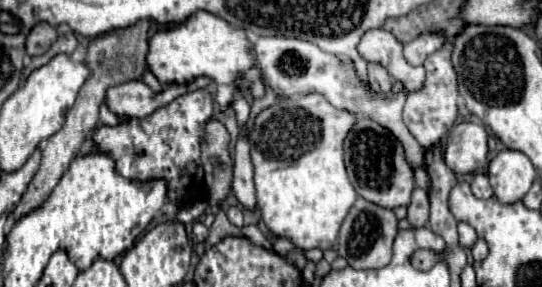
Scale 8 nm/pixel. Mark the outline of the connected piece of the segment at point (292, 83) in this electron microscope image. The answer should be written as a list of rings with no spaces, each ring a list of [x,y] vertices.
[[[259,38],[255,42],[255,54],[257,54],[257,62],[265,74],[269,88],[277,96],[291,98],[297,94],[317,92],[317,94],[323,94],[335,108],[347,110],[351,114],[369,116],[371,120],[385,126],[403,144],[406,159],[411,166],[423,166],[421,160],[415,154],[411,154],[411,152],[419,154],[423,148],[409,134],[407,126],[401,120],[401,110],[407,98],[407,90],[399,90],[399,94],[379,96],[365,82],[359,80],[351,60],[343,60],[335,54],[323,52],[319,46],[313,46],[311,42],[305,42],[299,38]]]

